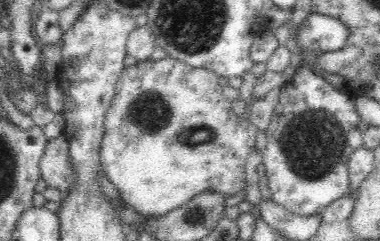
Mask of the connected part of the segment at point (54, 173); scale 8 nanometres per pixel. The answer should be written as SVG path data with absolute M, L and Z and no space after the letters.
M63 135L47 139L39 163L41 183L60 189L63 194L75 185L75 175L69 162L69 146Z

